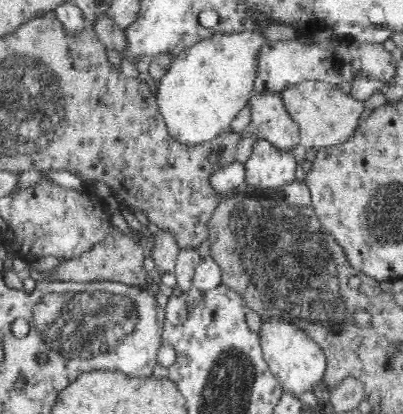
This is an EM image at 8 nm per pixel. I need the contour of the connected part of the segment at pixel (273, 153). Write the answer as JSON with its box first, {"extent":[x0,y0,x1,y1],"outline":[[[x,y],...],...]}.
{"extent":[243,139,298,189],"outline":[[[258,139],[254,144],[254,148],[252,148],[252,152],[243,164],[245,168],[245,183],[261,189],[278,189],[284,184],[292,182],[295,179],[296,166],[298,165],[294,157],[295,155],[291,152],[280,152],[269,142]]]}

